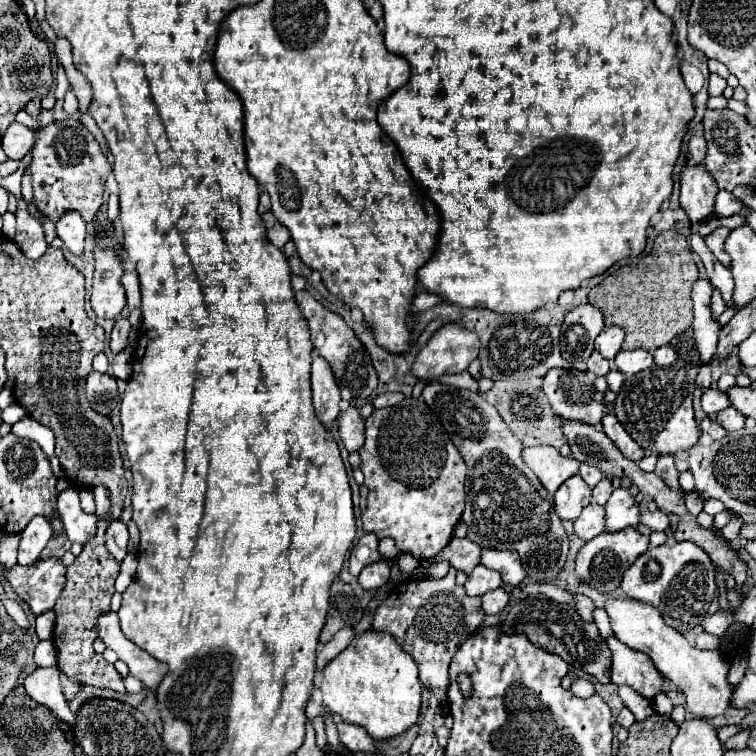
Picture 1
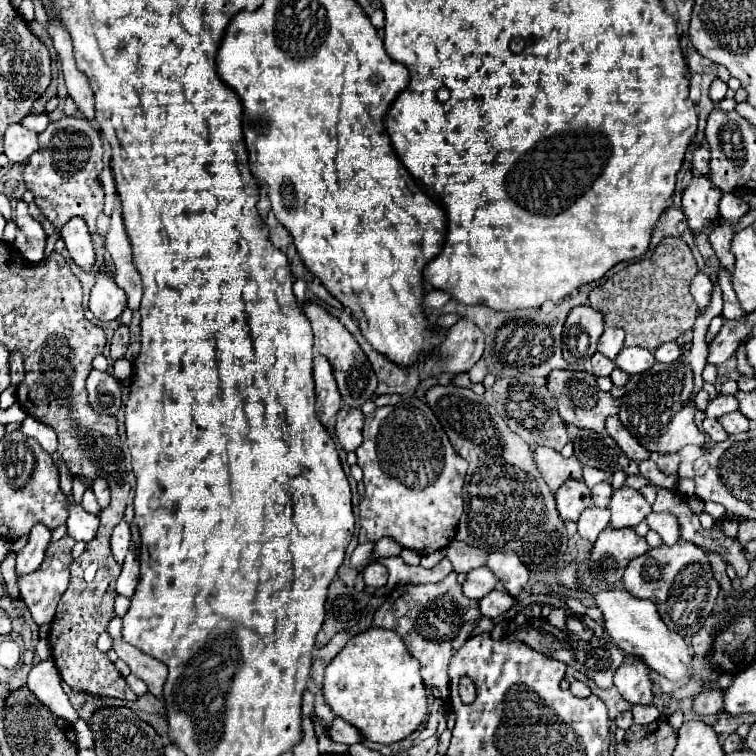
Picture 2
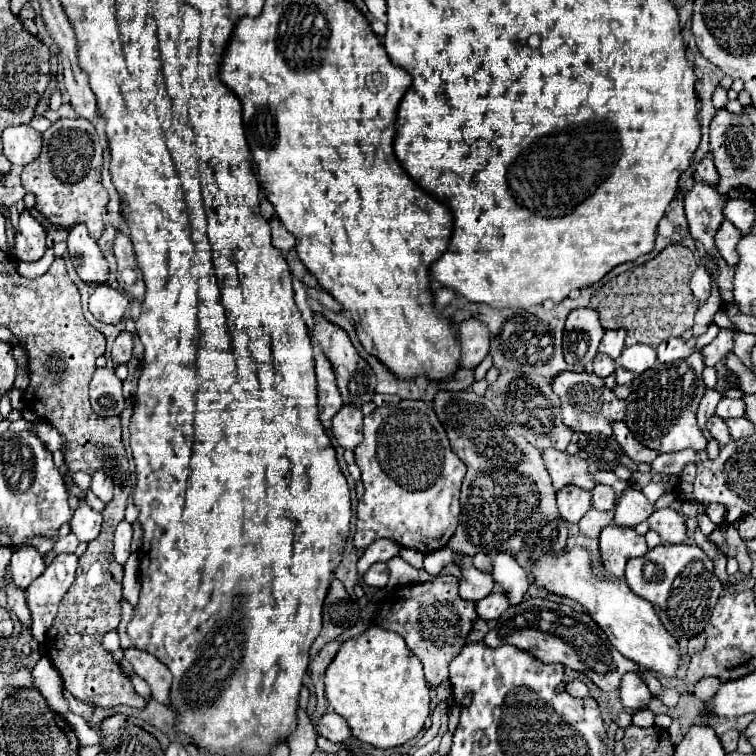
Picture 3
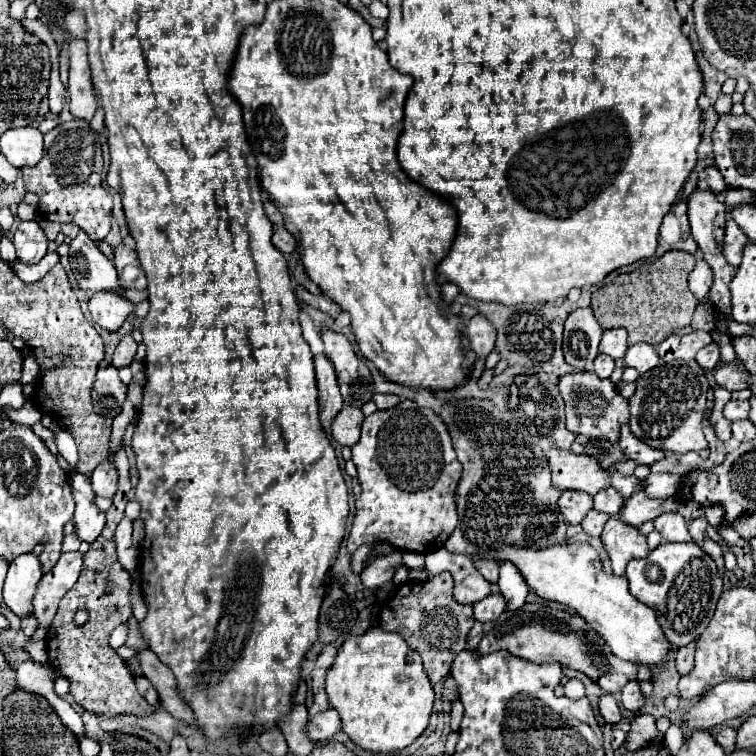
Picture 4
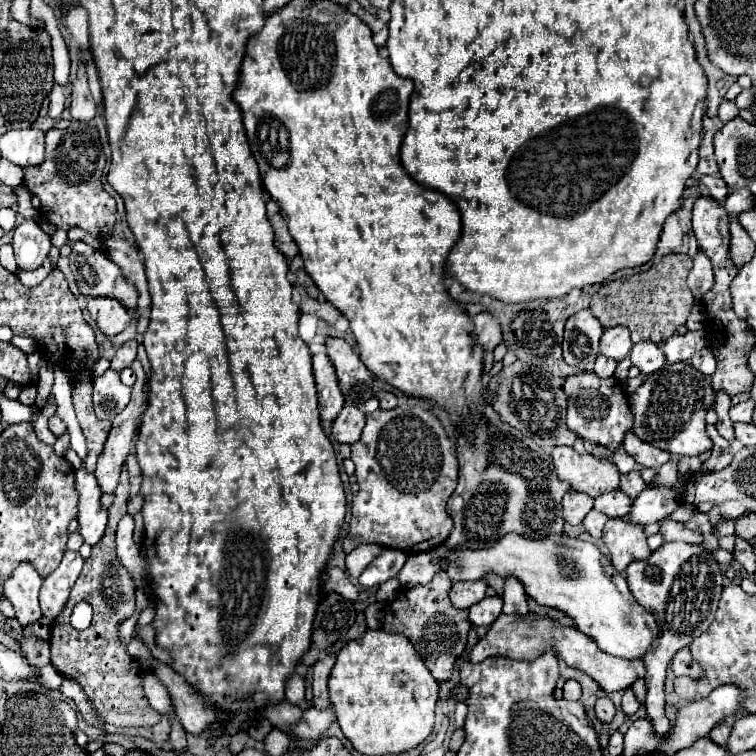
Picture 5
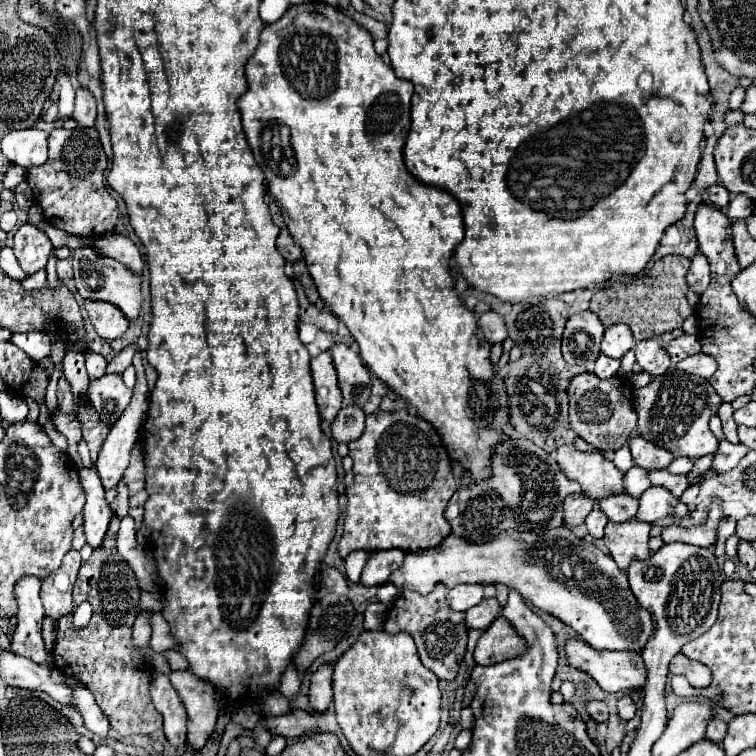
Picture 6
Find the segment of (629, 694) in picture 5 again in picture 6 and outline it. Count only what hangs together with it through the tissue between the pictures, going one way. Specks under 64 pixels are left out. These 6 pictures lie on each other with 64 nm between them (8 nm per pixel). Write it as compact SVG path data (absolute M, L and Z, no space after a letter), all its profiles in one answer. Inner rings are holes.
M630 696L620 698L620 700L618 700L618 718L620 718L622 722L628 722L628 720L634 718L634 714L636 714L636 704L632 702L632 698L630 698Z

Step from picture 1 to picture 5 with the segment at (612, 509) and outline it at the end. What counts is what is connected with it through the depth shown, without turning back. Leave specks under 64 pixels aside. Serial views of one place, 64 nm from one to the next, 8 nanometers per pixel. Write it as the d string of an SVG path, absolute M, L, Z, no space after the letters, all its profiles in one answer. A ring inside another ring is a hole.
M650 486L640 492L640 496L634 500L632 512L628 514L628 520L634 524L652 524L660 522L666 516L670 516L680 506L680 494L662 488L662 486Z

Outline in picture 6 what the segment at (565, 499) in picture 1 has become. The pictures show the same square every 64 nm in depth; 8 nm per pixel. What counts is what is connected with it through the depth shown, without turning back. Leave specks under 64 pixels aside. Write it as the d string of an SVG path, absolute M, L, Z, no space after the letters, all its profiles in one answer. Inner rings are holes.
M568 494L564 500L564 522L568 526L584 524L586 516L594 510L594 502L588 496L580 494Z

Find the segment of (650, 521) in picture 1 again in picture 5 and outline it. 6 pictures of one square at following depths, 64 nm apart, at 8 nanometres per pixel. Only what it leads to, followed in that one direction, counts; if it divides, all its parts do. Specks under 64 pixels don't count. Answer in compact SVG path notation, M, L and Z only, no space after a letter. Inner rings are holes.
M670 518L662 520L660 534L666 542L670 542L670 540L680 540L680 542L690 542L690 544L702 544L704 542L704 536L700 532L692 532L684 524L674 522Z

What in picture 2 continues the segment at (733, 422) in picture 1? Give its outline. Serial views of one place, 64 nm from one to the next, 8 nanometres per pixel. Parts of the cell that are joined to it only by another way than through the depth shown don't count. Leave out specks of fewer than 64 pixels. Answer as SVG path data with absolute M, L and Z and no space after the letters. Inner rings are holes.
M734 412L734 414L726 414L720 418L720 424L724 426L724 430L728 434L740 434L740 432L746 432L748 430L748 418L740 412Z

